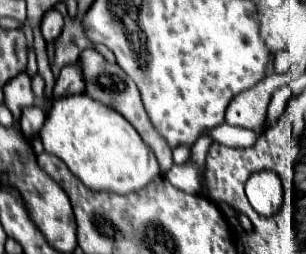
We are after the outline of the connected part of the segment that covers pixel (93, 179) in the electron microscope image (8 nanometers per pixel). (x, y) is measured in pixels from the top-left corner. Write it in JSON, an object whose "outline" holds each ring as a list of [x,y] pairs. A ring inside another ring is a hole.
{"outline":[[[84,93],[54,101],[40,131],[40,139],[44,151],[60,157],[92,191],[132,193],[162,175],[156,155],[142,141],[138,131],[118,111],[88,99]]]}

